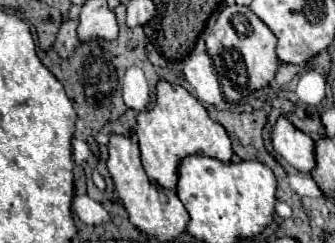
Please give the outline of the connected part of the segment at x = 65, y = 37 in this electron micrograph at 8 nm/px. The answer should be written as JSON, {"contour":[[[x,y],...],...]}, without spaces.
{"contour":[[[68,18],[68,20],[62,22],[62,26],[58,30],[58,36],[56,36],[56,42],[54,42],[54,50],[62,58],[68,58],[74,52],[74,48],[80,44],[80,40],[76,36],[76,26],[78,26],[78,22]]]}

